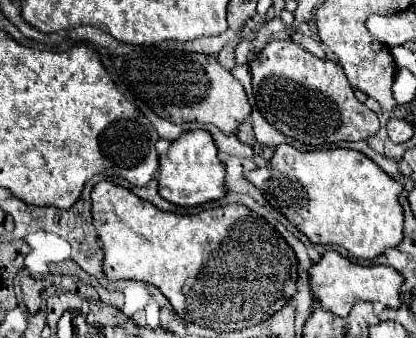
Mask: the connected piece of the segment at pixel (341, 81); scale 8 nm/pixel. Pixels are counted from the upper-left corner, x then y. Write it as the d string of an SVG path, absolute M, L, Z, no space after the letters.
M289 39L269 41L249 63L253 97L259 113L281 135L313 147L337 141L361 141L379 131L377 115L357 101L337 61L319 59Z

